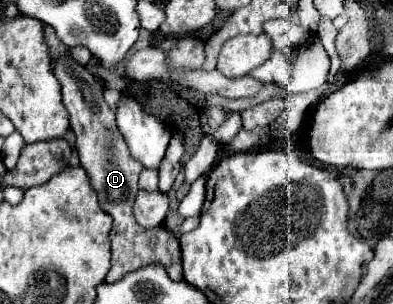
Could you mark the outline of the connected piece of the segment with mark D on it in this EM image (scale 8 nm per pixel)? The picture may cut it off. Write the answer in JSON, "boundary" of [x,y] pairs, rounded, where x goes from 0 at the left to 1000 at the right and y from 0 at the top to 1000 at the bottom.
{"boundary":[[[109,79],[115,92],[115,132],[125,132],[125,171],[135,171],[135,243],[155,263],[155,309],[160,309],[160,342],[176,368],[176,401],[181,428],[196,447],[196,493],[201,493],[201,526],[206,546],[216,553],[232,612],[242,618],[252,645],[257,684],[288,711],[288,750],[282,750],[282,882],[272,895],[267,928],[293,928],[313,914],[323,895],[338,895],[359,875],[405,862],[425,882],[430,914],[440,921],[466,921],[461,895],[461,809],[455,789],[420,750],[399,743],[389,757],[349,750],[349,730],[338,717],[338,658],[349,645],[349,586],[364,546],[333,520],[328,487],[298,428],[293,408],[293,375],[262,329],[262,283],[226,243],[226,230],[211,211],[186,211],[176,197],[176,158],[145,132],[145,112],[135,92]]]}

